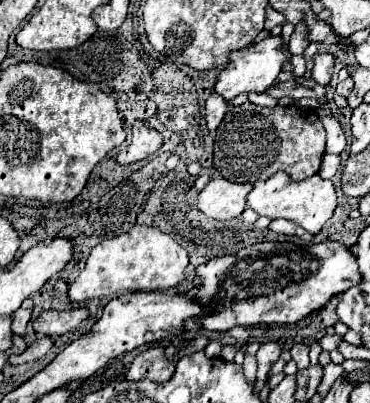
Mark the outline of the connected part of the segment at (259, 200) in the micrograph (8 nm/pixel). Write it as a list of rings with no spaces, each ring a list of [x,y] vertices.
[[[275,173],[267,181],[259,181],[253,185],[253,191],[247,197],[247,205],[257,215],[265,215],[269,219],[289,219],[315,235],[331,219],[337,207],[337,195],[333,183],[329,179],[321,179],[319,175],[303,181],[293,181],[287,173]]]

